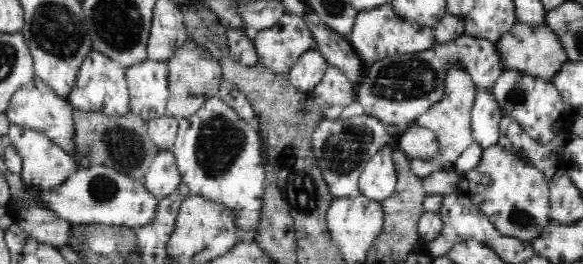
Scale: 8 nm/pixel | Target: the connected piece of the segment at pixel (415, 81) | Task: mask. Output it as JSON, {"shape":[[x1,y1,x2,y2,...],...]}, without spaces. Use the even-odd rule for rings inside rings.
{"shape":[[464,34,448,42,436,42,431,49,416,54,387,56,370,65,365,64,360,76,352,84,347,104,356,102,362,108,362,117,371,116,383,123,410,122,427,113,432,105,446,97,447,82,456,69,468,75,476,94,490,95,502,73,497,64,494,44]]}

